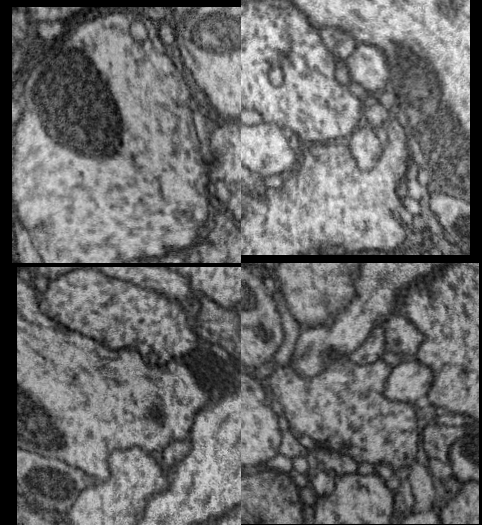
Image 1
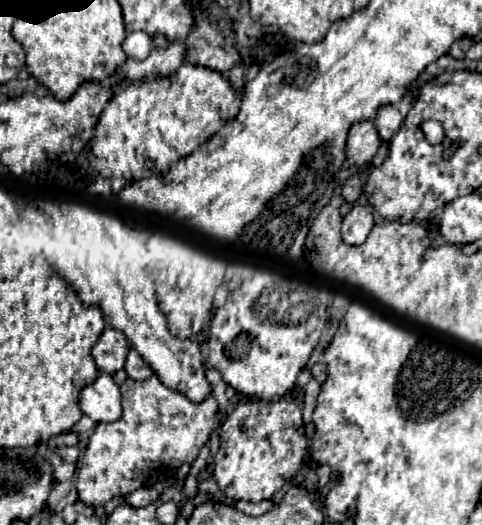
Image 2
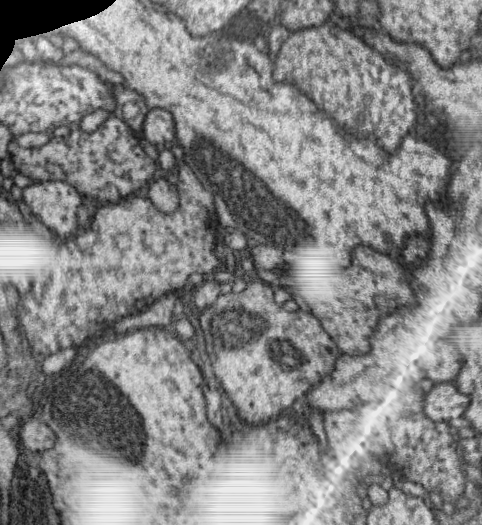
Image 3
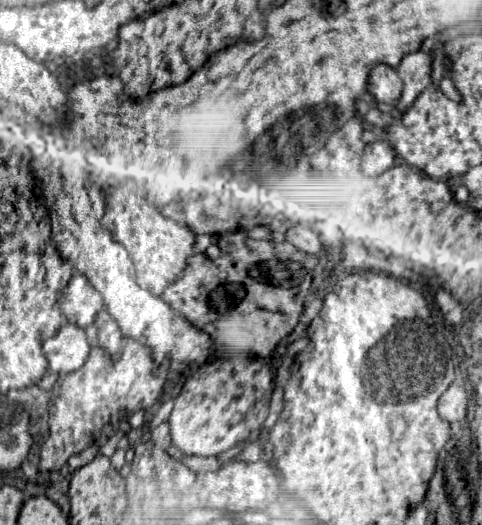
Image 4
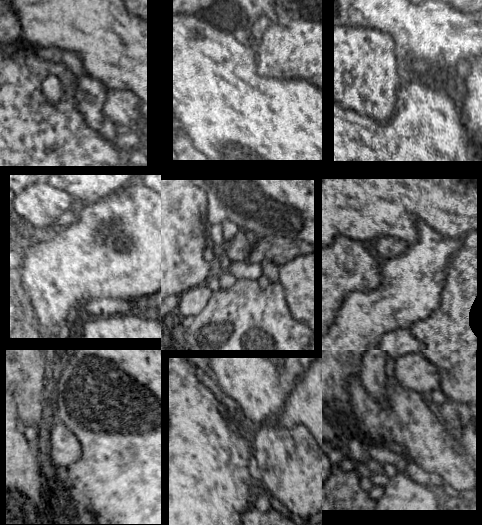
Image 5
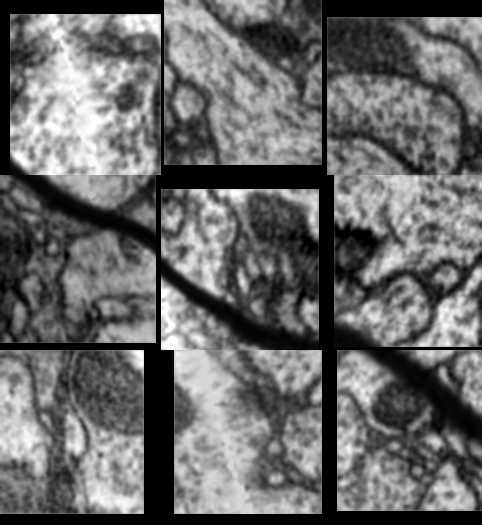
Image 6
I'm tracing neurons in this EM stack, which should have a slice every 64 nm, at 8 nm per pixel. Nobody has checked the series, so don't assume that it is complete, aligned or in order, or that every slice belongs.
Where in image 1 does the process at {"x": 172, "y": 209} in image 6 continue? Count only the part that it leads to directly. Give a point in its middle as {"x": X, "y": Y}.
{"x": 364, "y": 146}

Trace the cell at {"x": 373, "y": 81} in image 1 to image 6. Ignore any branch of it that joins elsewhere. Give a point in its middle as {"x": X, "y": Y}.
{"x": 189, "y": 104}

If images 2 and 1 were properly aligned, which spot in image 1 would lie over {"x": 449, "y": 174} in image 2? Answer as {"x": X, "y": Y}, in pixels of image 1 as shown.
{"x": 275, "y": 97}

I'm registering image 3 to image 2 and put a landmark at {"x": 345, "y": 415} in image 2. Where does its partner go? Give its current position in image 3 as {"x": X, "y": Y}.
{"x": 198, "y": 464}

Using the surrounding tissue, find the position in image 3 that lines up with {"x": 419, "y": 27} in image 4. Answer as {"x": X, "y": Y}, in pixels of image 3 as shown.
{"x": 135, "y": 65}

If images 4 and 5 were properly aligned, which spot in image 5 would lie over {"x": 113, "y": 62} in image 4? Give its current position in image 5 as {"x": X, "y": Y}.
{"x": 400, "y": 69}

